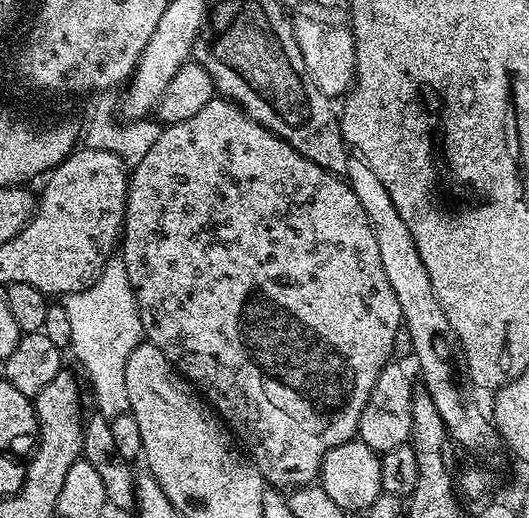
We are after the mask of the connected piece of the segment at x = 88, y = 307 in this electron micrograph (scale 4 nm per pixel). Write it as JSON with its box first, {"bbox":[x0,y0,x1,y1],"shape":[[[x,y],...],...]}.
{"bbox":[63,256,143,419],"shape":[[[119,256],[110,258],[104,272],[83,292],[64,295],[63,305],[71,323],[69,346],[81,361],[89,382],[93,385],[93,396],[97,400],[96,413],[114,419],[126,413],[127,360],[131,352],[143,341],[143,331],[137,301],[127,280],[125,261]]]}

